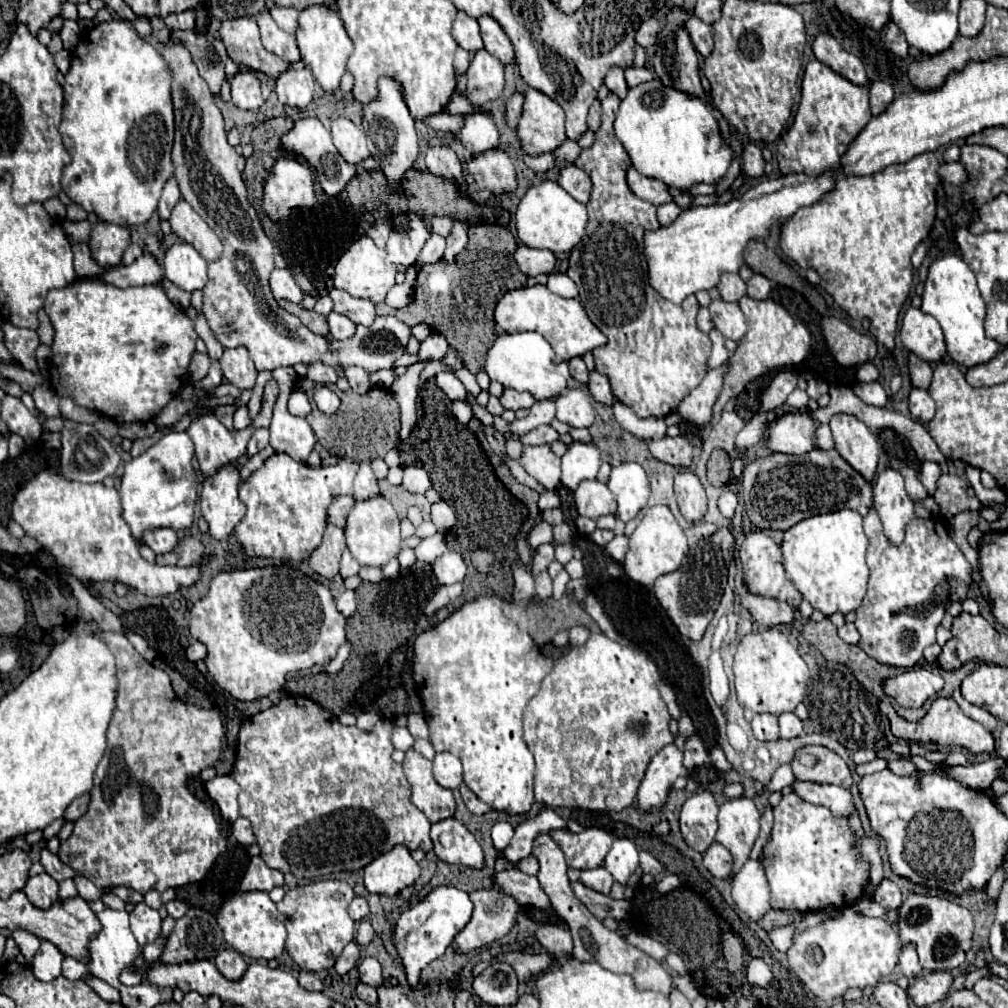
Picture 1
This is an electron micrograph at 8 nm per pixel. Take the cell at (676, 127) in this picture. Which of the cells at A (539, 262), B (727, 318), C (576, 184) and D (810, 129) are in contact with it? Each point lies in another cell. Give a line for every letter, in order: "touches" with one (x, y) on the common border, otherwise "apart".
A: apart
B: apart
C: apart
D: apart

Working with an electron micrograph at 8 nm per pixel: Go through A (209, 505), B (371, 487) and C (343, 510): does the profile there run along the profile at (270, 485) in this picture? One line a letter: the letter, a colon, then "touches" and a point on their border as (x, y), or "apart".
A: touches (245, 509)
B: touches (354, 479)
C: touches (331, 502)

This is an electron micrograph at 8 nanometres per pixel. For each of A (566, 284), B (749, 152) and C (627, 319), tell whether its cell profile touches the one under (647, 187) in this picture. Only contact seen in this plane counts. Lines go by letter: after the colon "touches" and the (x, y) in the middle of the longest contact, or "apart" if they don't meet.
A: apart
B: apart
C: touches (633, 192)

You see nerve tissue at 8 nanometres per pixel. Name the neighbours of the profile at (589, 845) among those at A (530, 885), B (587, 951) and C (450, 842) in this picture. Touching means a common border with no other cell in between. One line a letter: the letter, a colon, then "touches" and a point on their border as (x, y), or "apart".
A: apart
B: touches (560, 848)
C: apart

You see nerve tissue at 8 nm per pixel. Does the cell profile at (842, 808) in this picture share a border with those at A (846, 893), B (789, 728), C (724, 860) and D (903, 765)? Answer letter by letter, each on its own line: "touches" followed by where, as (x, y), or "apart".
A: touches (819, 804)
B: apart
C: apart
D: apart

